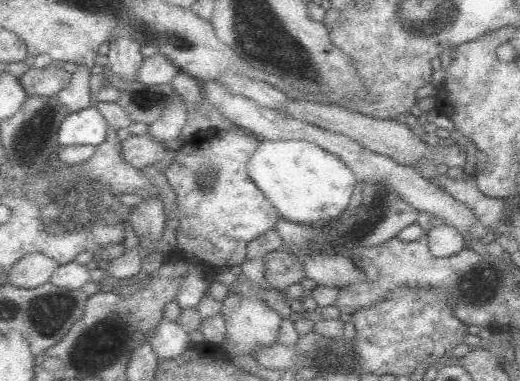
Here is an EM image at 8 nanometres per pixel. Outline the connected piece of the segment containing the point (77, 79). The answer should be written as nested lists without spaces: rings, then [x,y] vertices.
[[[77,64],[70,83],[57,93],[58,102],[66,106],[68,113],[87,108],[94,103],[90,96],[90,76],[90,68]]]

